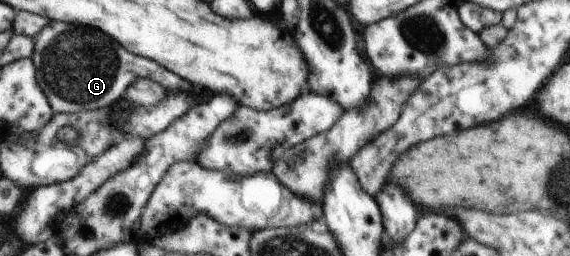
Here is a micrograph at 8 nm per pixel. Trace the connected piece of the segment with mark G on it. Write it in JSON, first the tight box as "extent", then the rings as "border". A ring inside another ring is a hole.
{"extent":[31,21,193,114],"border":[[[61,21],[49,23],[38,33],[31,59],[36,65],[37,81],[40,82],[55,114],[77,113],[111,106],[123,98],[129,87],[141,77],[153,79],[168,92],[177,89],[193,91],[191,83],[151,59],[131,55],[103,31]]]}

